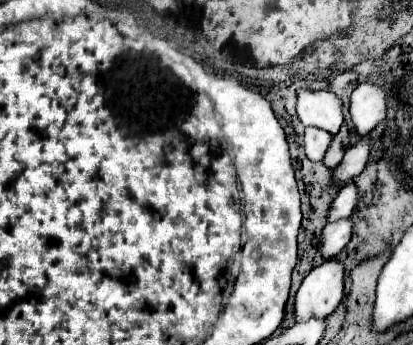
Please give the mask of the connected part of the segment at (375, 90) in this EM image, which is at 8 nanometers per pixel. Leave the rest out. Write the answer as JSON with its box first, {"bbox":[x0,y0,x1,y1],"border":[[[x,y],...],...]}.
{"bbox":[350,82,386,136],"border":[[[362,82],[352,92],[350,114],[360,136],[370,134],[386,118],[386,88],[376,82]]]}

